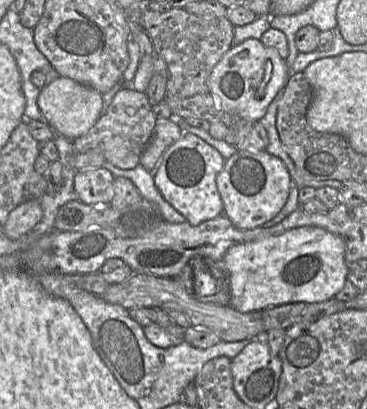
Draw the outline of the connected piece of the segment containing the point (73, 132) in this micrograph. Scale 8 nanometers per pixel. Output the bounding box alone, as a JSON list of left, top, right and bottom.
[37,76,103,141]

